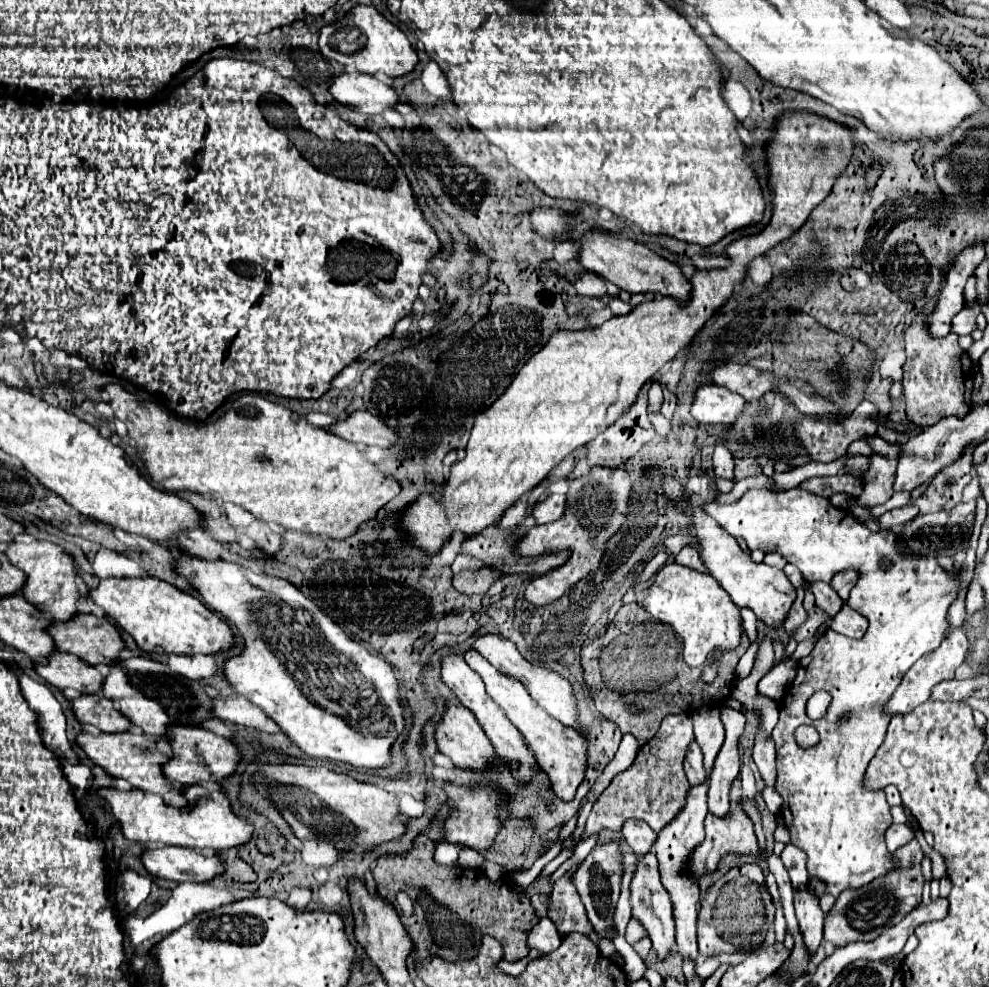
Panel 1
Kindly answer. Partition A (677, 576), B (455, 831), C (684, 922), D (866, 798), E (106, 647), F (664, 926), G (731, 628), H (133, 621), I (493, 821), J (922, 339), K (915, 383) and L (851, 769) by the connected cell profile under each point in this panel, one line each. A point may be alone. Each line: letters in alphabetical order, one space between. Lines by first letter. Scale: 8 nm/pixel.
A G
B I
C
D L
E
F
H
J K

